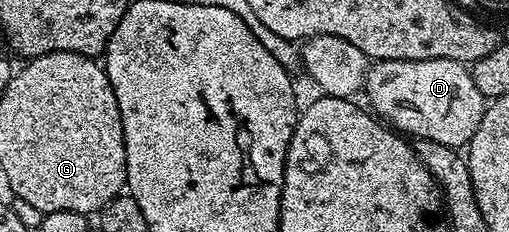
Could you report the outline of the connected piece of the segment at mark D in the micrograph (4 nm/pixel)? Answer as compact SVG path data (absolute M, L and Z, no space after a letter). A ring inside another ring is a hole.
M450 59L375 62L364 80L363 92L368 93L371 112L393 130L458 150L463 150L474 131L478 131L486 108L486 99L474 84L471 68L463 61Z

